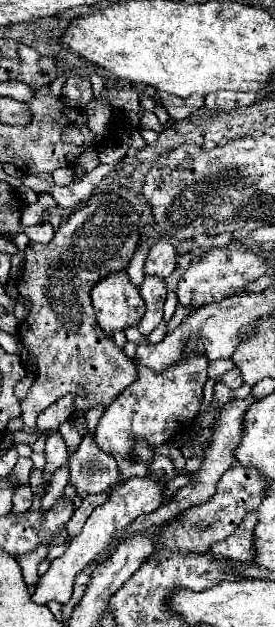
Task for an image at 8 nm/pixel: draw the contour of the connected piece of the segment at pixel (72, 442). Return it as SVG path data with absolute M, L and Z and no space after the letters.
M66 421L59 427L59 432L65 440L66 447L75 452L79 447L82 436L75 429L72 421Z

